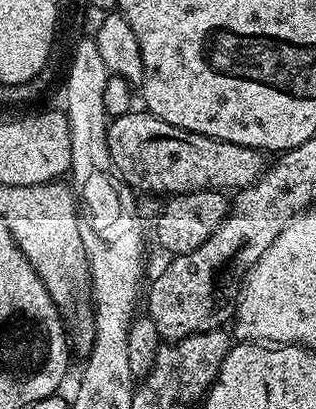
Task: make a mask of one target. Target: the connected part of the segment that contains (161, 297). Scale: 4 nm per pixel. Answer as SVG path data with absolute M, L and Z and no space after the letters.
M247 207L247 215L243 219L234 219L228 214L219 228L215 238L202 243L195 251L185 255L176 255L170 261L167 271L163 271L151 283L151 292L147 295L146 314L157 325L160 340L174 341L184 339L187 335L219 329L224 326L219 314L223 307L211 288L211 271L215 271L223 262L234 260L235 250L239 247L239 239L243 239L243 231L247 235L255 235L255 239L263 239L267 231L259 227L259 223L267 223L267 219L259 219L259 207Z

